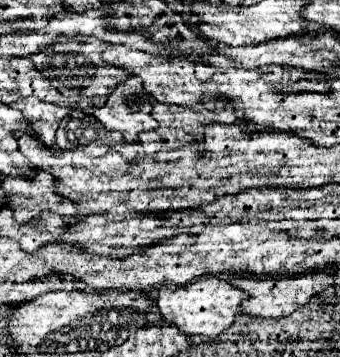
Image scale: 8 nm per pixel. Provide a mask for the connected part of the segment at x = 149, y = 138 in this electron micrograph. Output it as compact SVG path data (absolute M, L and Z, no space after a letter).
M206 100L206 104L196 104L194 108L182 108L178 104L162 104L162 102L152 102L152 116L154 120L158 122L158 128L156 130L150 130L150 132L142 132L140 134L140 142L144 144L144 150L146 154L154 154L158 150L176 150L176 148L182 148L194 140L200 140L202 134L204 134L204 126L206 124L222 124L222 126L232 126L232 124L238 124L242 128L248 128L252 126L248 120L242 120L234 114L234 108L230 108L230 104L226 104L226 100Z

